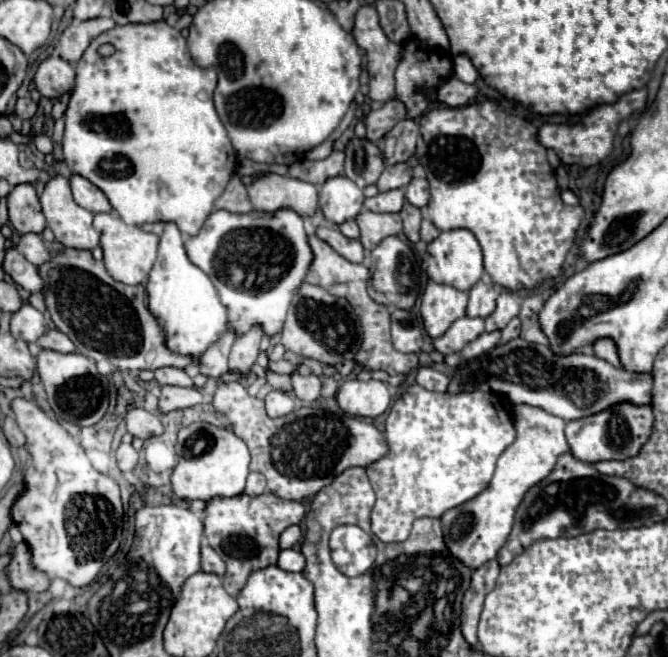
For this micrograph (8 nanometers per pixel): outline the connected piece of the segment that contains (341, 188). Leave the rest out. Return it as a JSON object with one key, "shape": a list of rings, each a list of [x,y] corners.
{"shape":[[[345,176],[329,178],[319,190],[319,208],[333,224],[343,224],[355,218],[363,208],[363,190]]]}

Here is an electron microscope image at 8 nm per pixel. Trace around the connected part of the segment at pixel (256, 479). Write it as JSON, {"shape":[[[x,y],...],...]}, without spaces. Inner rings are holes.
{"shape":[[[251,472],[249,478],[247,478],[247,486],[245,486],[245,494],[249,496],[259,496],[267,490],[265,486],[265,476],[263,474],[257,474],[257,472]]]}

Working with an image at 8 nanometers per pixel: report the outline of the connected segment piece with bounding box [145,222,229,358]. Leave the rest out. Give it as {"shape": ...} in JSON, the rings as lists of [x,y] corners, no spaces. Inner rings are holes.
{"shape":[[[173,222],[165,224],[165,232],[159,242],[159,254],[149,272],[145,290],[147,308],[165,332],[165,348],[173,354],[201,358],[209,346],[217,344],[229,332],[229,316],[217,298],[213,280],[189,260],[183,236]]]}

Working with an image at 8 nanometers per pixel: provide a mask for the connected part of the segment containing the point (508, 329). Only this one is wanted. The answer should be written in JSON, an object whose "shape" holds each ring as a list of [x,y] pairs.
{"shape":[[[513,318],[513,320],[503,328],[503,332],[501,332],[501,344],[505,344],[505,342],[517,338],[517,336],[519,336],[519,328],[521,328],[519,318]]]}

